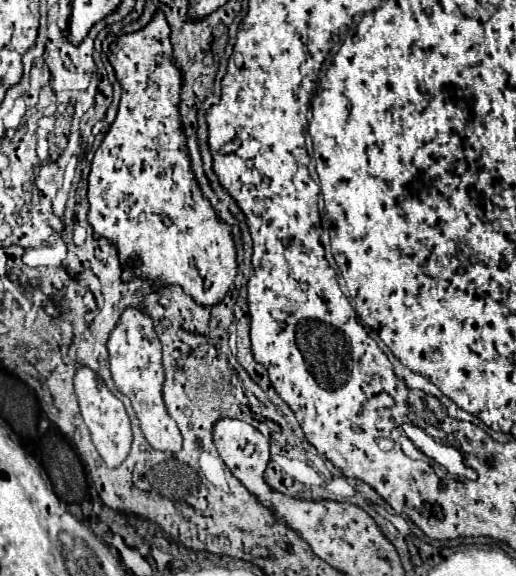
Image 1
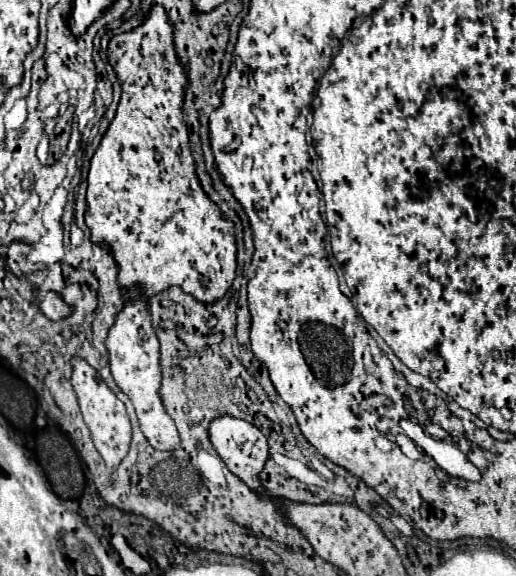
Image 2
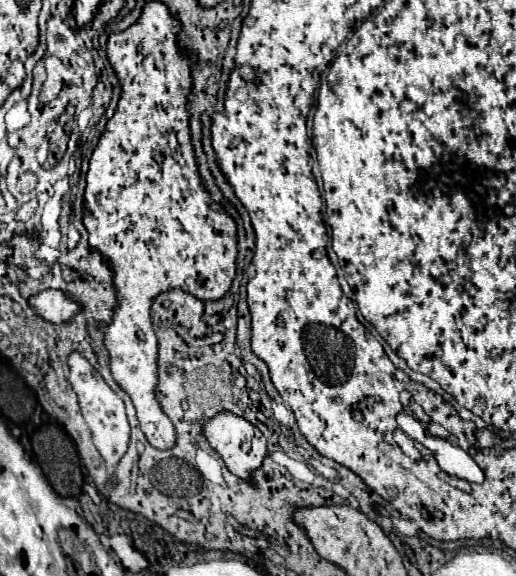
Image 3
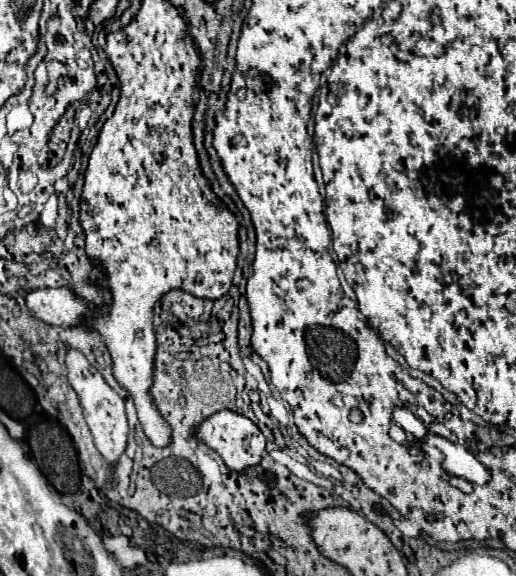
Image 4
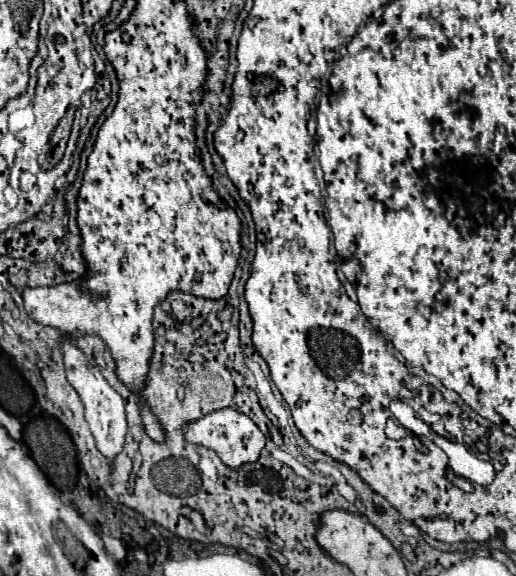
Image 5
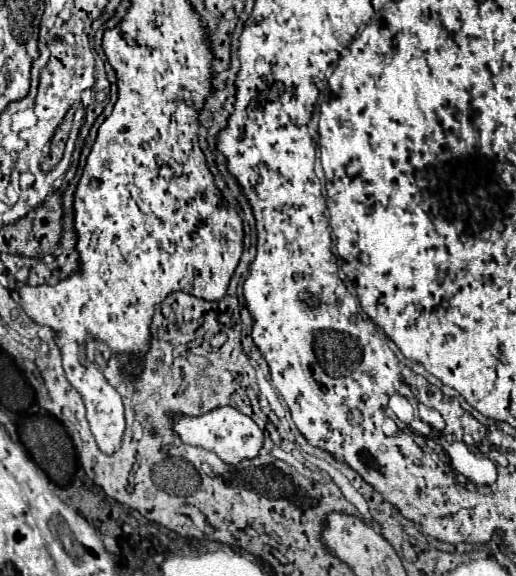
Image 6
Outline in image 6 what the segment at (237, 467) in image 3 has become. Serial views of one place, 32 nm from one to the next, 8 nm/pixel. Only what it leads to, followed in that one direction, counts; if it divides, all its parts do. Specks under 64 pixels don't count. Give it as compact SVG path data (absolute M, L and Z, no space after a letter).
M222 406L222 408L216 408L216 410L206 412L202 416L196 416L196 418L182 416L176 422L174 430L182 438L184 444L202 446L206 450L212 450L212 452L216 452L220 456L222 462L226 462L230 466L236 466L242 460L256 458L258 452L260 452L260 448L262 448L262 444L264 444L264 434L256 426L256 422L250 416L242 414L240 410L236 410L232 406Z

